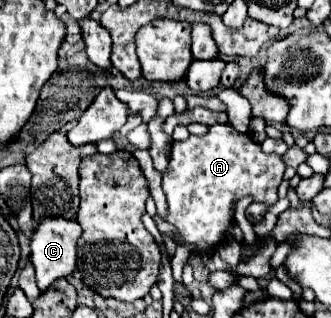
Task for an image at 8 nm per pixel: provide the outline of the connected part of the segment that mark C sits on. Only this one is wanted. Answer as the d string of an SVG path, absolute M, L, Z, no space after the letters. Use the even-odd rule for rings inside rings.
M47 218L43 220L33 236L31 236L31 262L35 266L35 274L37 274L37 286L39 290L47 290L57 278L61 276L69 276L75 270L75 262L77 262L77 238L81 236L81 228L75 220L65 220L65 218Z

